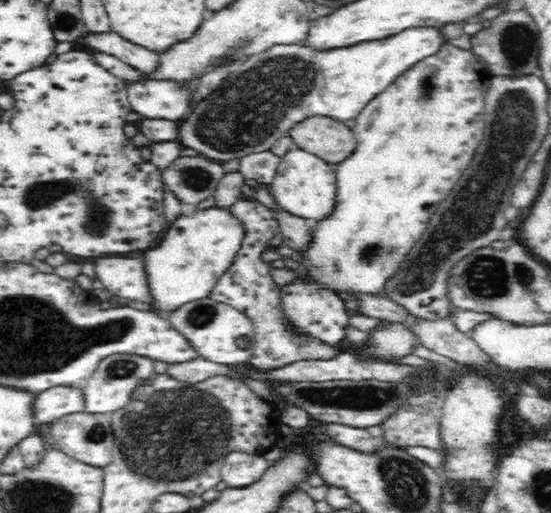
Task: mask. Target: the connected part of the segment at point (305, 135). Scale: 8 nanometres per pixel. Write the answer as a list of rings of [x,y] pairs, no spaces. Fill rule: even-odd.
[[[310,116],[290,130],[296,145],[322,156],[326,162],[342,162],[356,148],[356,136],[340,120],[328,116]]]

